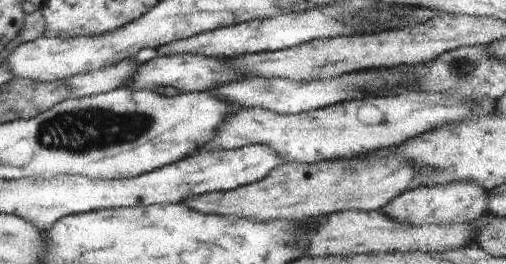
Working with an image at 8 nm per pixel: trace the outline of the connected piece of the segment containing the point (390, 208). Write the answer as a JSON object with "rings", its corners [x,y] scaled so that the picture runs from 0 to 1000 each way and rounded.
{"rings":[[[937,686],[893,689],[879,705],[854,708],[828,701],[824,712],[810,708],[787,746],[779,746],[751,788],[749,803],[763,811],[771,830],[812,856],[921,845],[958,814],[966,784],[964,754],[966,727]]]}

